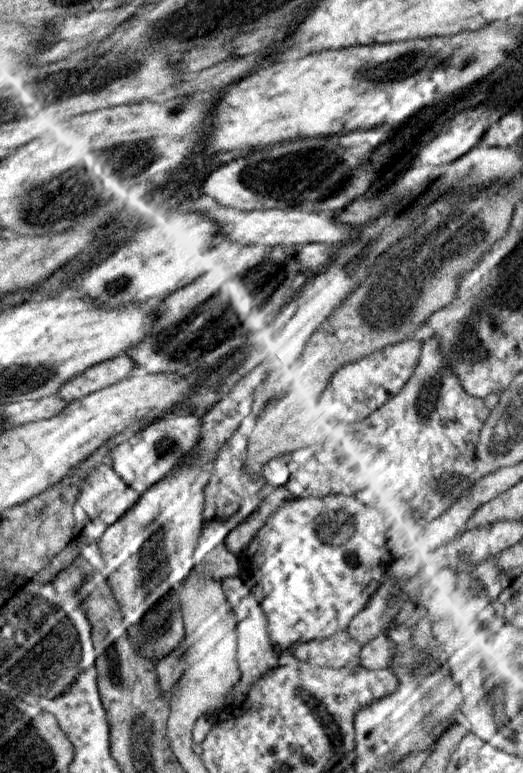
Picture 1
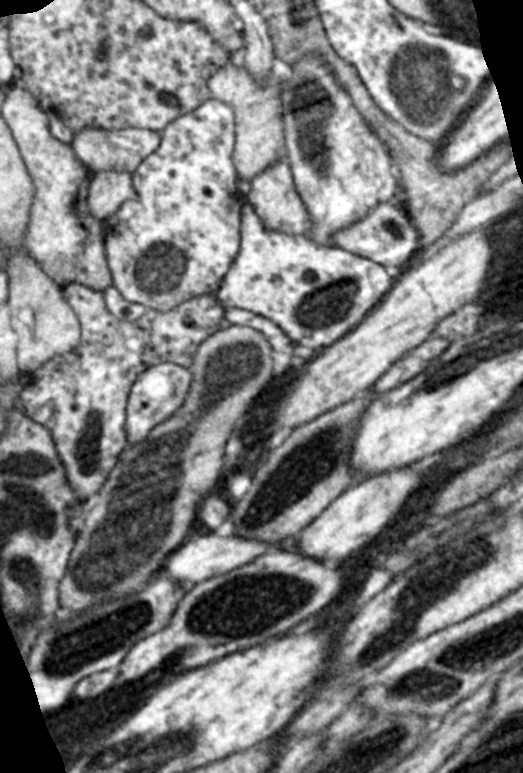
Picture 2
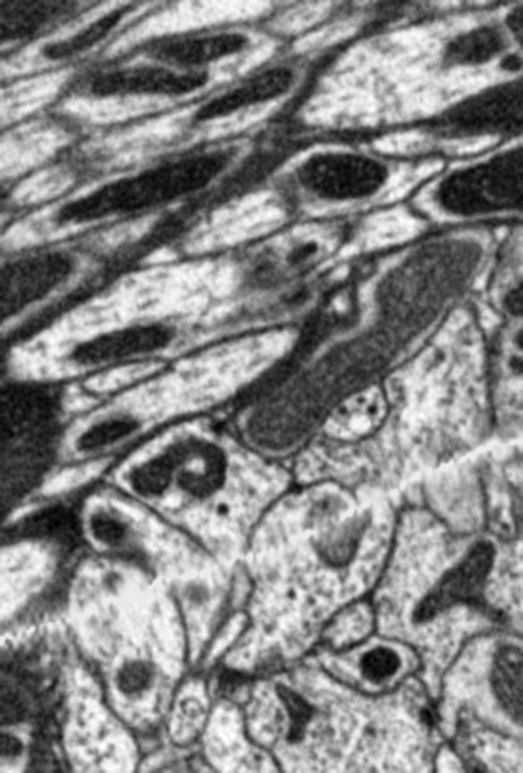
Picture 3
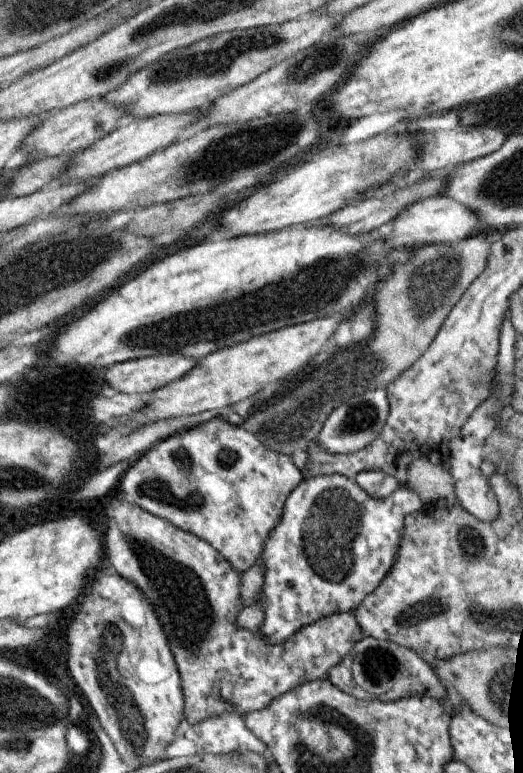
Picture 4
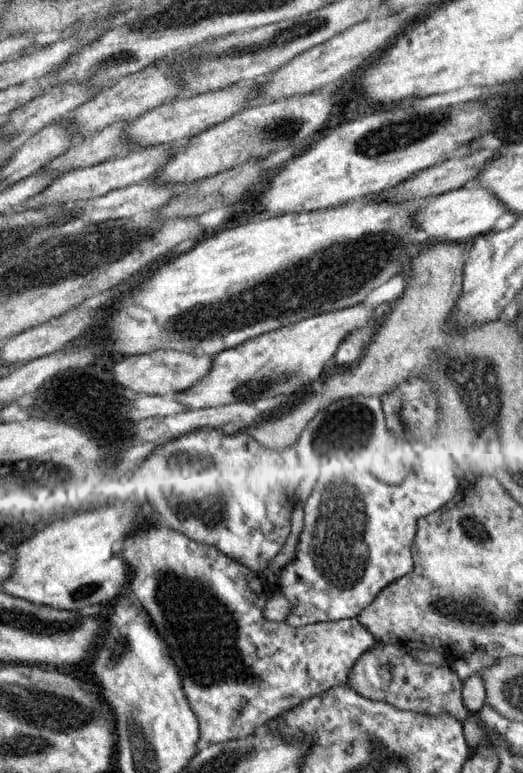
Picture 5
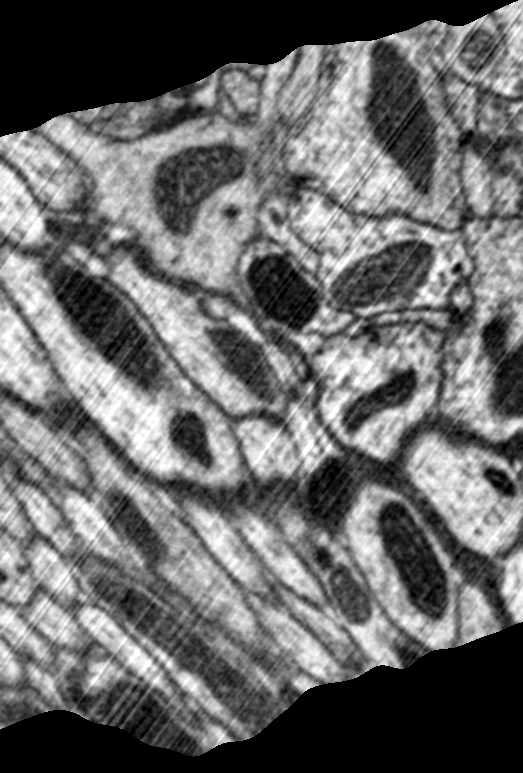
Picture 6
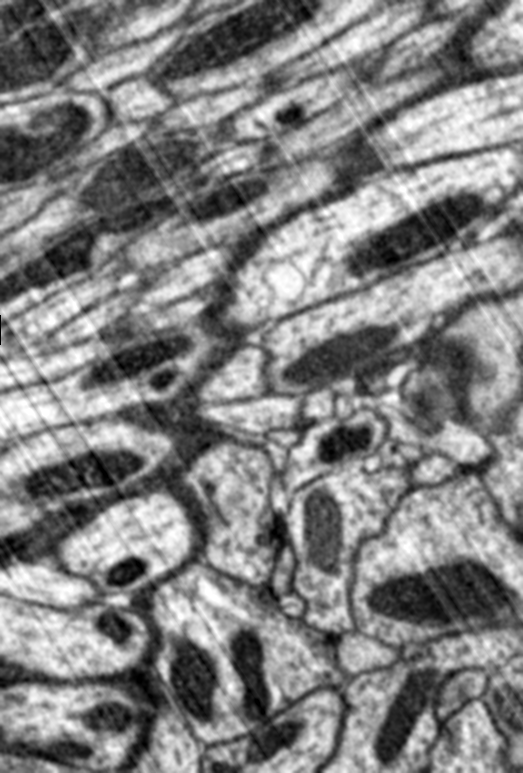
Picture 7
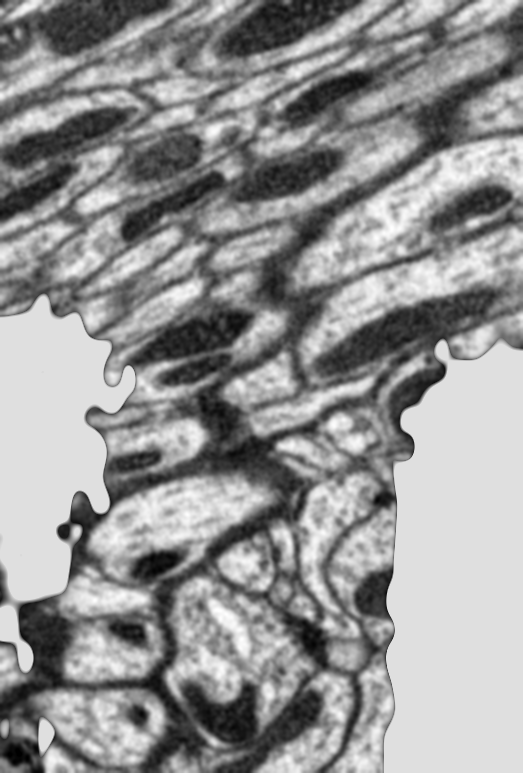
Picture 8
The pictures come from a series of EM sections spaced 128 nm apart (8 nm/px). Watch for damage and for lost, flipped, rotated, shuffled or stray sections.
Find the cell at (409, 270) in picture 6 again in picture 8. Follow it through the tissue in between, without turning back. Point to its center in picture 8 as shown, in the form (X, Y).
(327, 510)

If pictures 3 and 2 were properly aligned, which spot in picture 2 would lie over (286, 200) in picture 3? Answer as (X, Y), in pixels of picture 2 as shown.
(277, 577)

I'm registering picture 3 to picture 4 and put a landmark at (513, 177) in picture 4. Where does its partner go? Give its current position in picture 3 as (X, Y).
(507, 179)

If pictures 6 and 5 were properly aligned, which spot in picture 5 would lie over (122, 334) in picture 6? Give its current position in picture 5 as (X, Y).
(346, 270)

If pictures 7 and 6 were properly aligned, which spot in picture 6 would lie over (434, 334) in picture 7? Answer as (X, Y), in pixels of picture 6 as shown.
(158, 239)

